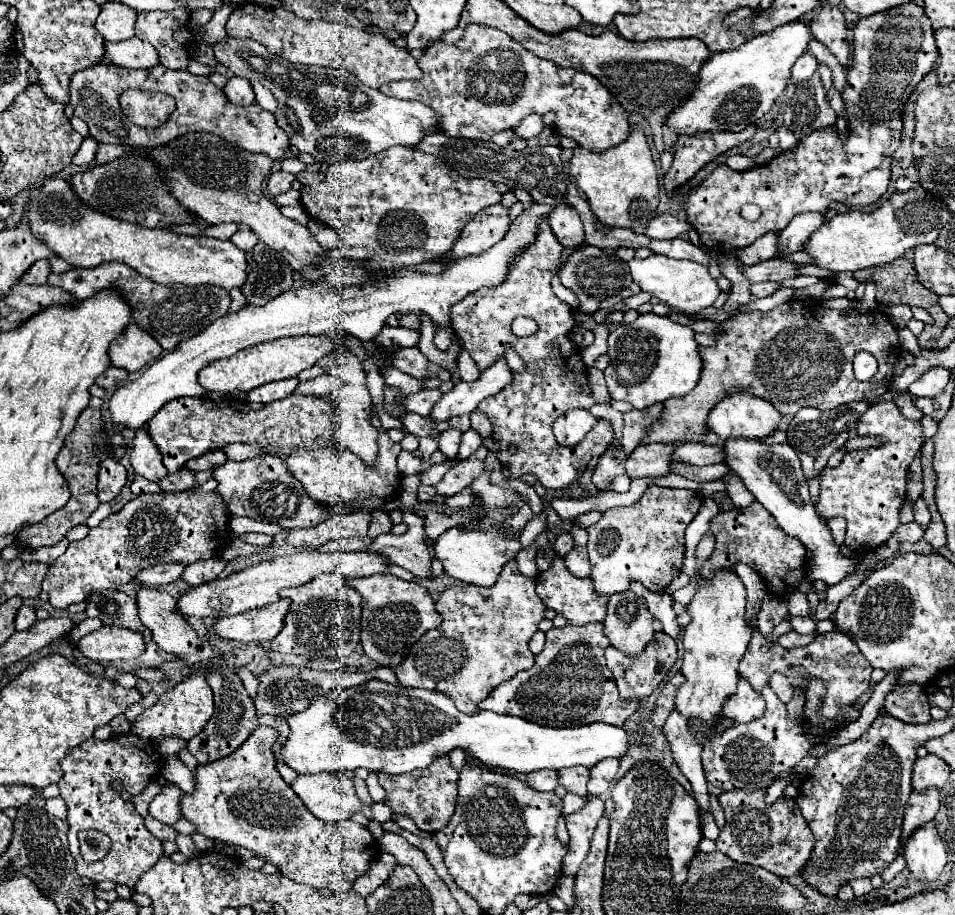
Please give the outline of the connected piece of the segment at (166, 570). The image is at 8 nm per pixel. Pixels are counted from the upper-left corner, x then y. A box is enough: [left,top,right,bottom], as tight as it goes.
[136,563,184,587]

